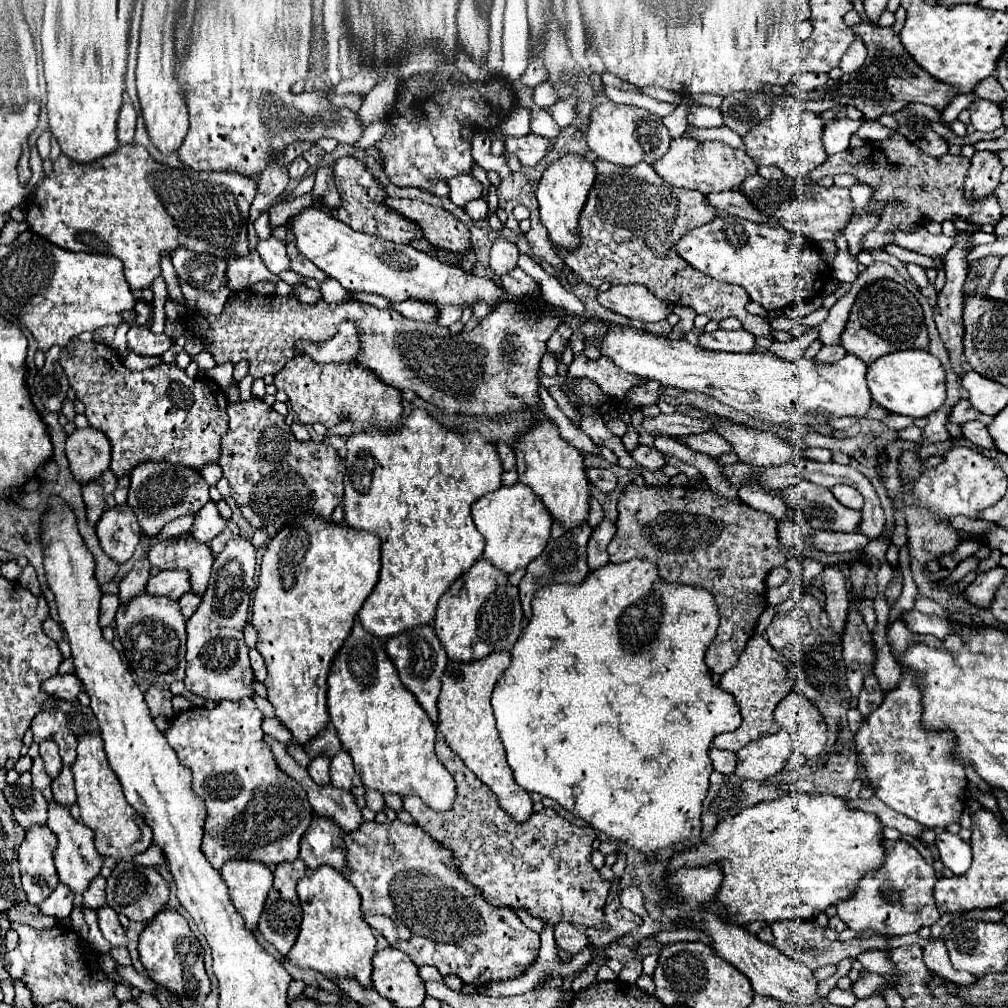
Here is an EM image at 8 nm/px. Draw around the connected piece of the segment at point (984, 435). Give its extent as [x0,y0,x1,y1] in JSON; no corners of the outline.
[960,421,994,449]

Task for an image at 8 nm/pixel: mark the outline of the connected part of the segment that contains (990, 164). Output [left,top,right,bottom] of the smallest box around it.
[964,151,1002,203]

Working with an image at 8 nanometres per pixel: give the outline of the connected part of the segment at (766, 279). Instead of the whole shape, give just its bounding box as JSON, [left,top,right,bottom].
[676,215,828,311]

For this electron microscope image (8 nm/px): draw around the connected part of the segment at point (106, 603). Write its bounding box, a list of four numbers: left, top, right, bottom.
[100,595,120,627]

